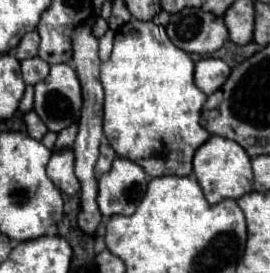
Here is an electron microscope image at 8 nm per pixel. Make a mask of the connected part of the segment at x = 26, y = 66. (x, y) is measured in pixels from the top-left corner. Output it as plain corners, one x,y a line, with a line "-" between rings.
31,57
31,59
25,59
25,61
21,63
21,73
23,73
23,81
25,81
25,83
35,85
35,83
39,83
41,79
47,77
49,65
47,65
43,59
39,59
39,57

